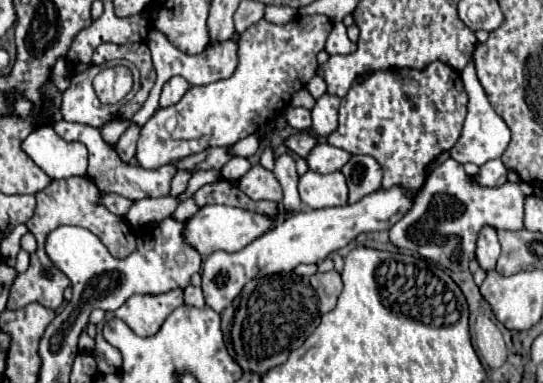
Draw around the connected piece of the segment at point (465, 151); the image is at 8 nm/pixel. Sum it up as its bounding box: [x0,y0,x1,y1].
[449,67,511,165]

